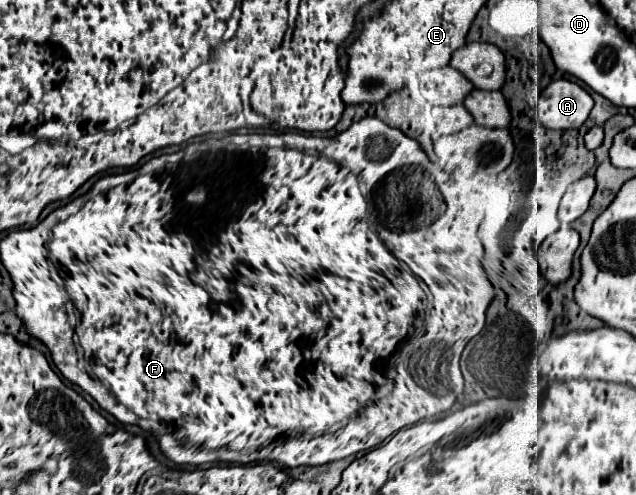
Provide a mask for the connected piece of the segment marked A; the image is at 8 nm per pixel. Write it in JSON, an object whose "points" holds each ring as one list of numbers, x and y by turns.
{"points":[[556,80,540,94,536,116,546,128,552,130,580,128,592,106,592,96,582,86,570,80]]}

